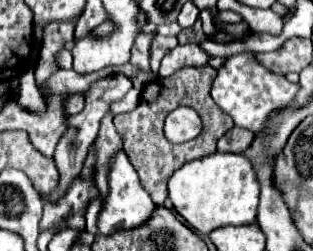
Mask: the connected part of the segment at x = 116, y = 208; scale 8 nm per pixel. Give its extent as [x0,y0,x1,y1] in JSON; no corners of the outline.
[99,152,157,234]

